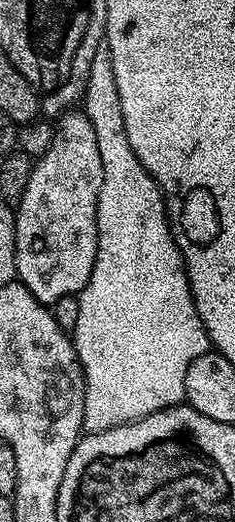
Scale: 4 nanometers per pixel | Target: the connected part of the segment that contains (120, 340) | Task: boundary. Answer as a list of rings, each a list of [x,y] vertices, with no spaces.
[[[104,42],[100,50],[96,50],[96,58],[92,58],[92,70],[88,70],[84,111],[92,122],[92,130],[96,130],[104,182],[100,182],[96,206],[96,262],[88,286],[77,295],[80,318],[76,318],[72,339],[86,383],[82,426],[86,432],[99,432],[165,408],[179,407],[186,398],[184,374],[188,374],[188,366],[192,366],[200,354],[211,351],[212,345],[192,298],[186,263],[172,238],[162,187],[140,166],[140,158],[136,158],[132,146],[128,146],[128,134],[120,114],[120,94],[116,94],[116,74],[112,74],[110,48]]]

